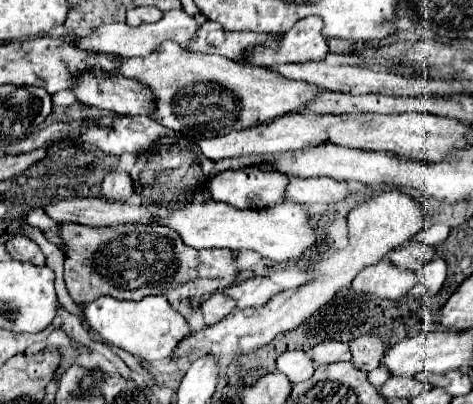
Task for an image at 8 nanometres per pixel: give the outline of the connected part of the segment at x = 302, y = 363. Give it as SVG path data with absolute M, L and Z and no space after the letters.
M293 350L277 358L277 370L283 372L293 384L297 384L315 372L315 362L305 350Z

